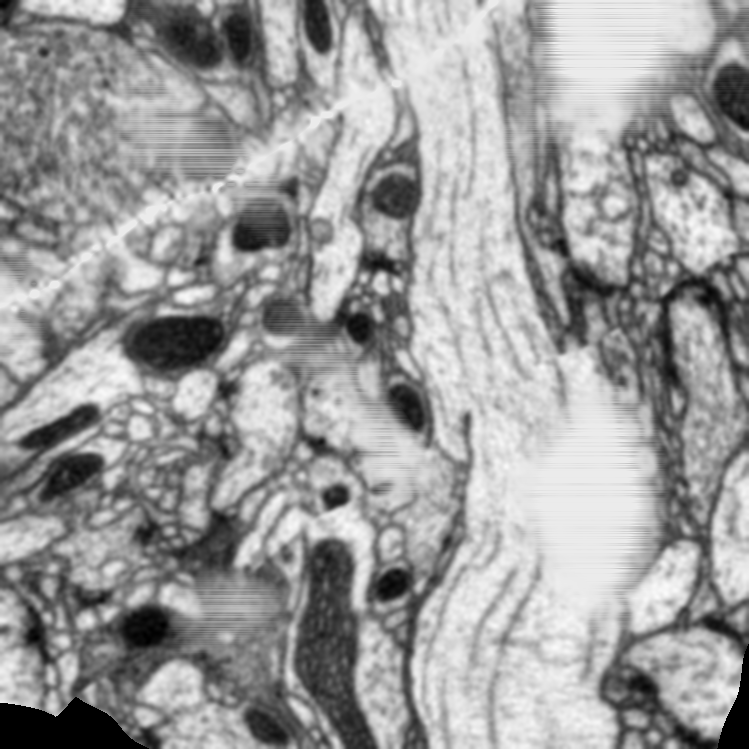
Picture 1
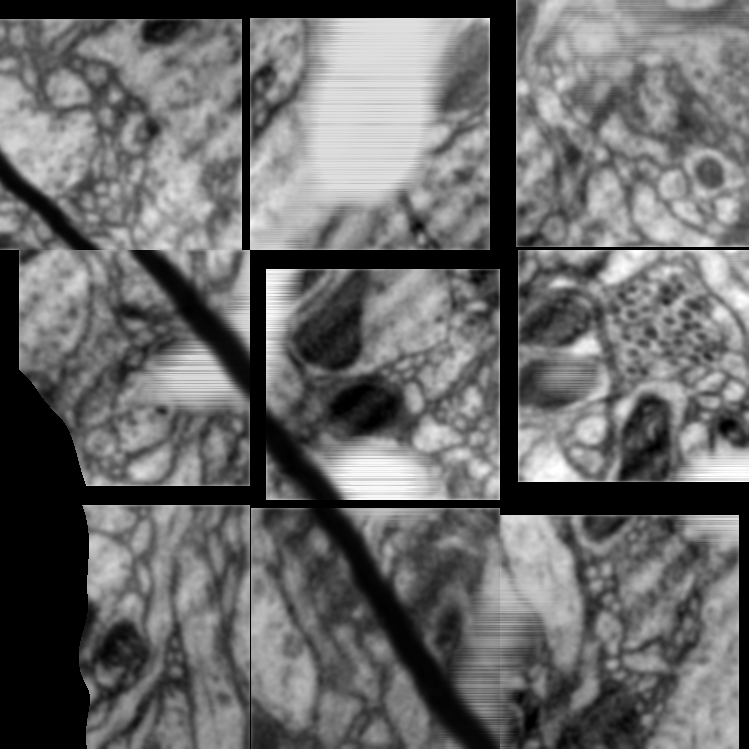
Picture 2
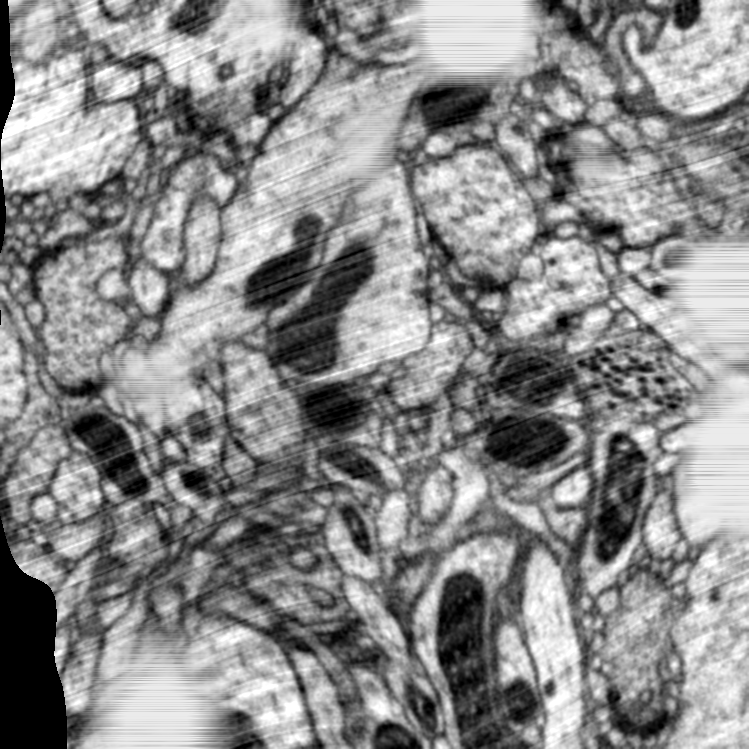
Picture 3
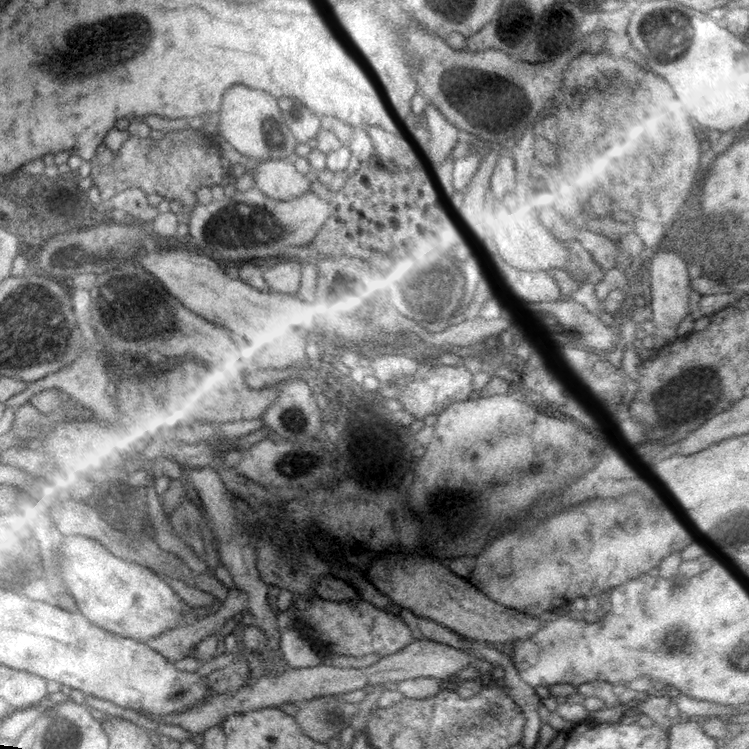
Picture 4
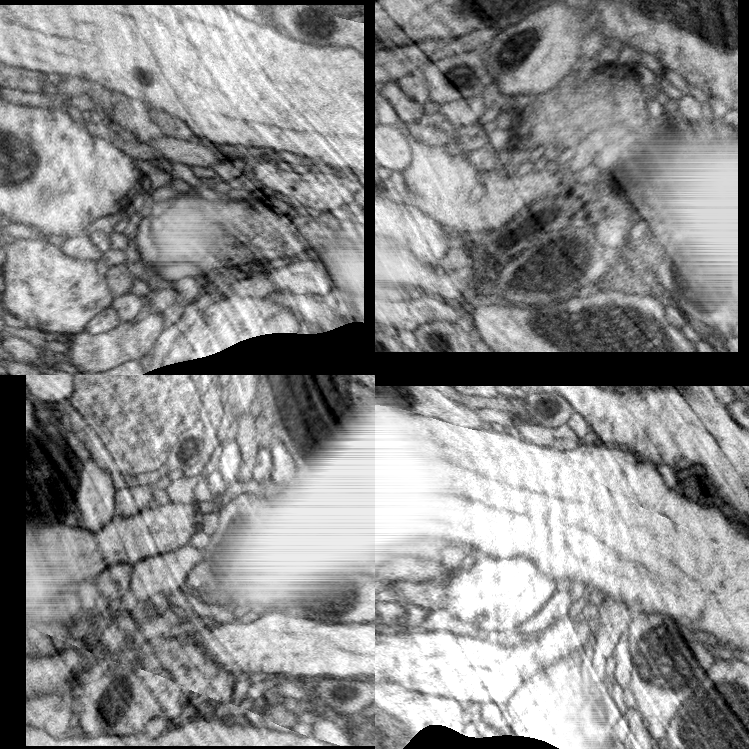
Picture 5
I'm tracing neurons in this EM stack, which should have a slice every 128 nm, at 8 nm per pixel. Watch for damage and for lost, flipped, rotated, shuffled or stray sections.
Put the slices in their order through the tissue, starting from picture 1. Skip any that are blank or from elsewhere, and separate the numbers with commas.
1, 5, 4, 2, 3

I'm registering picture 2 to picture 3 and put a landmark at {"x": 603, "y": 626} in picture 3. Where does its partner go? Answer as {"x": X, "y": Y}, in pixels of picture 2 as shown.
{"x": 615, "y": 576}

